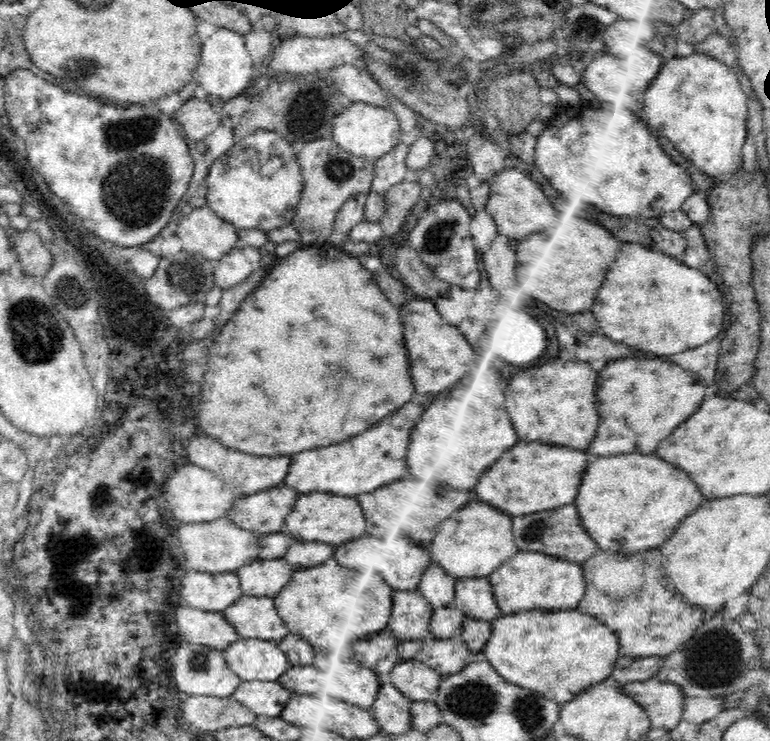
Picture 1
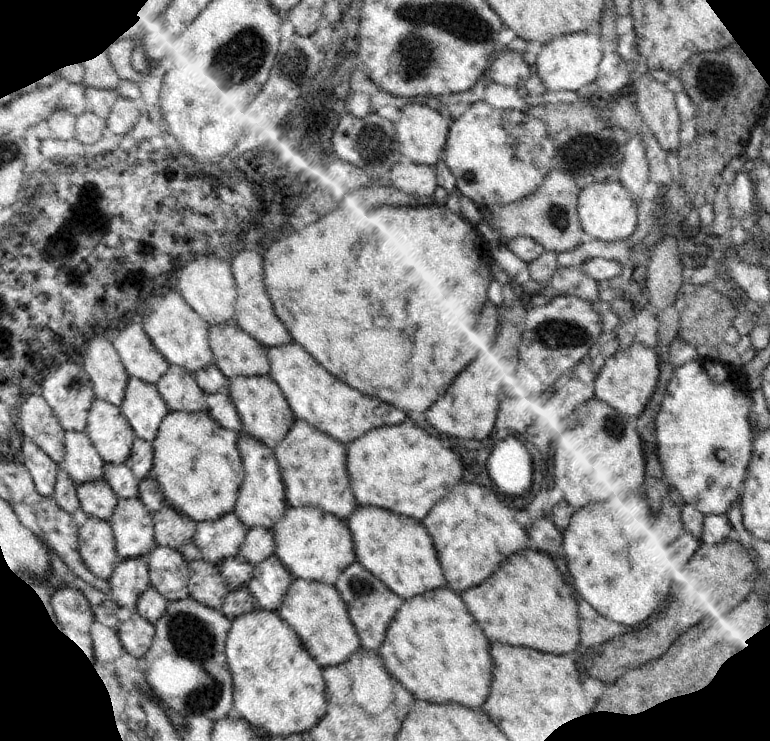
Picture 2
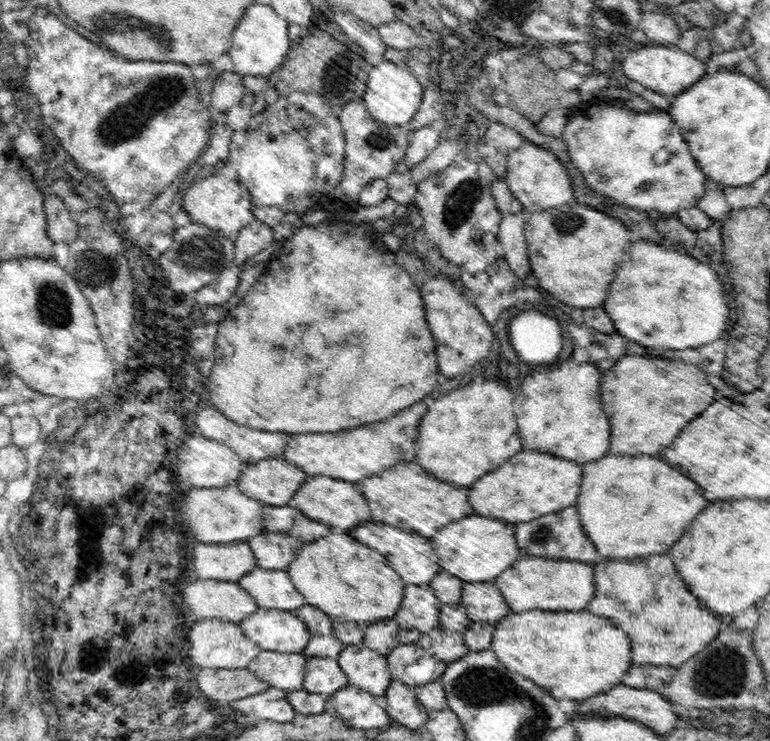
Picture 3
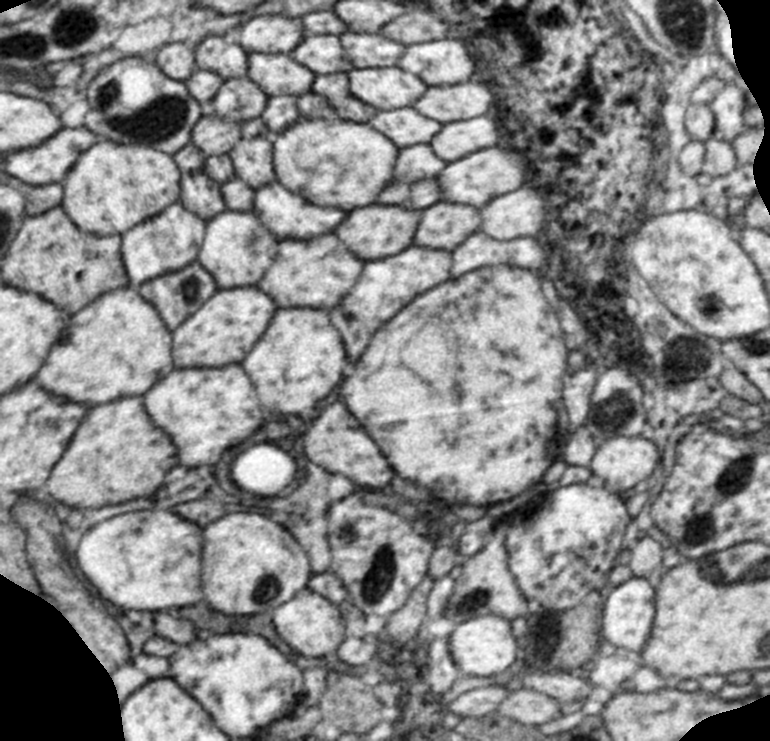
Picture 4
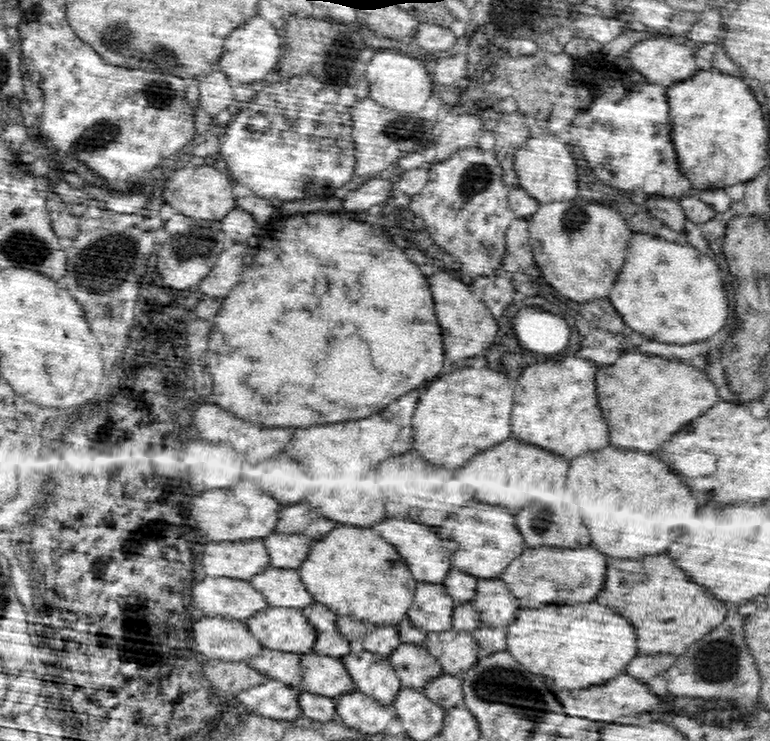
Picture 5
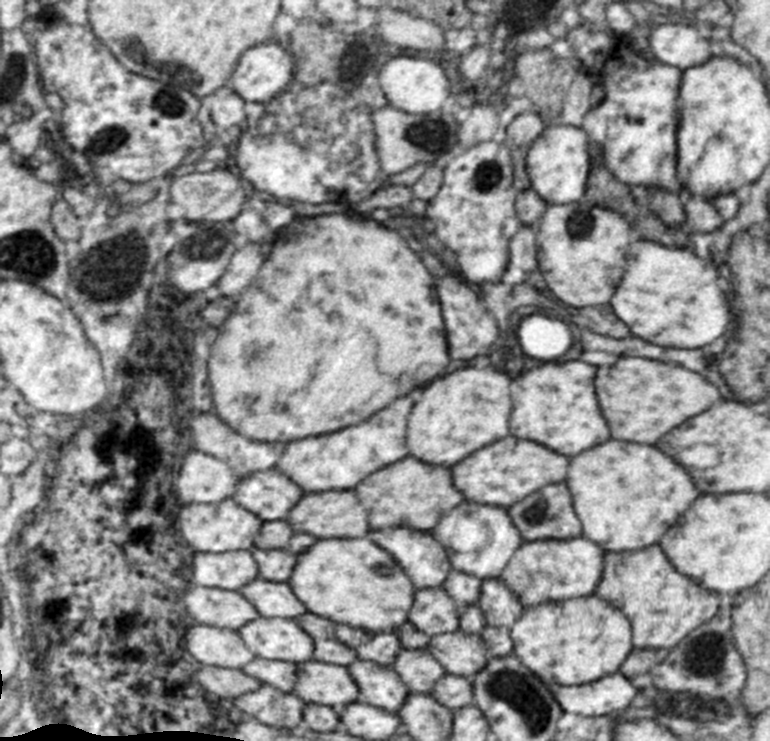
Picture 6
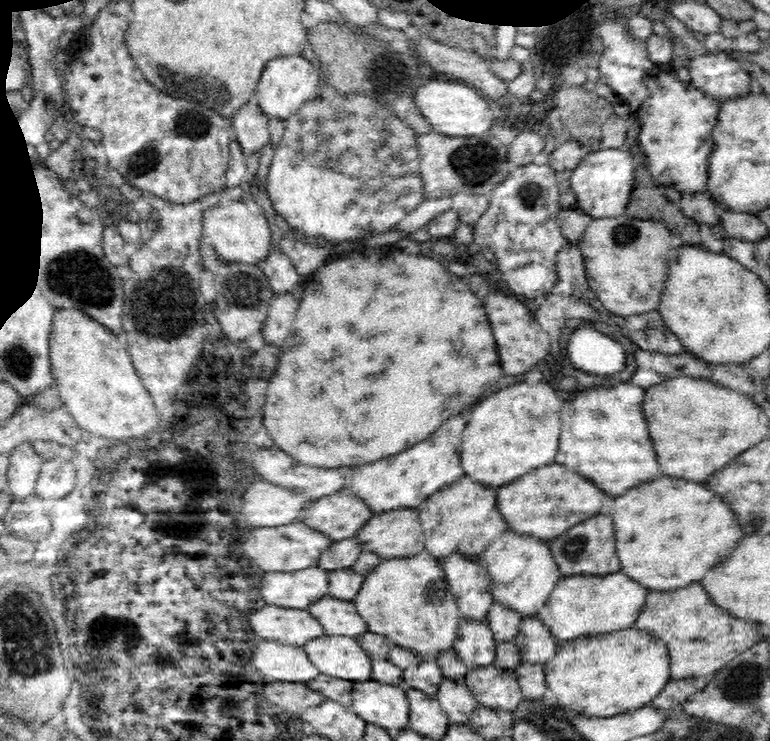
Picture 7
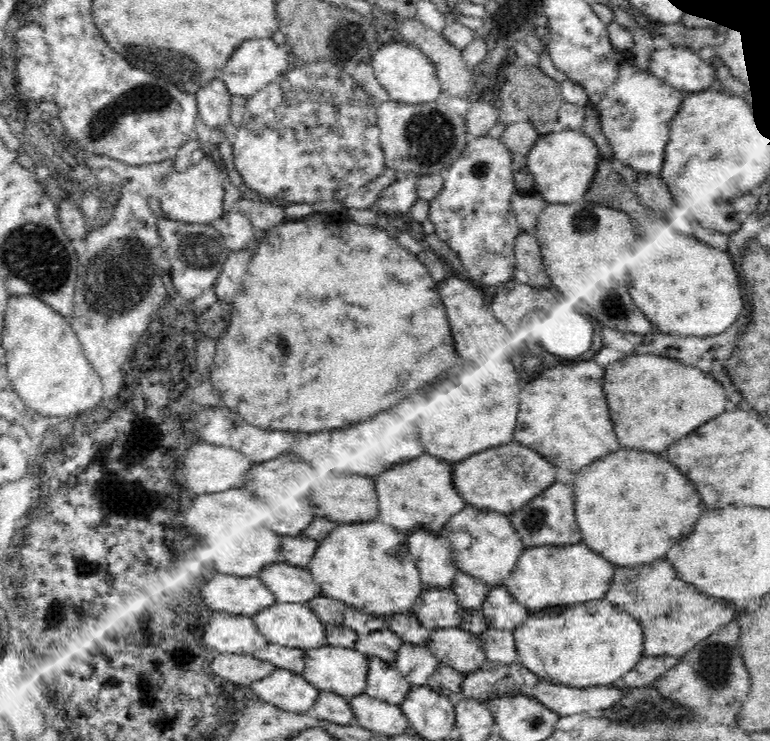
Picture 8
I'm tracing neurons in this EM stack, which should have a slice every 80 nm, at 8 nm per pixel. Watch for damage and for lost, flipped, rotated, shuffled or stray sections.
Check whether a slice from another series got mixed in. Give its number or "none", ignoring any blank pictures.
none

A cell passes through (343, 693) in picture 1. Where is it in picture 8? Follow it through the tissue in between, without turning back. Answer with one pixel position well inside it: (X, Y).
(384, 683)

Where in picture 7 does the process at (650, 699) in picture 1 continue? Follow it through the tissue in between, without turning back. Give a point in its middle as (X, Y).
(619, 729)

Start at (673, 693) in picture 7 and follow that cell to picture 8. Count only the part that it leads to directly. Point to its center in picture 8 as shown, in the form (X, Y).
(649, 669)

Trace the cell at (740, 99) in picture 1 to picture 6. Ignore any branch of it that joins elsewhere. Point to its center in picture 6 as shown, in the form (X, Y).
(718, 100)

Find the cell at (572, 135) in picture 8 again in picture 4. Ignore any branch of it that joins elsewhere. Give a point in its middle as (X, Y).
(313, 627)

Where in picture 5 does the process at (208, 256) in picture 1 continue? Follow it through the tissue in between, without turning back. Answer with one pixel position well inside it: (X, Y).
(202, 193)

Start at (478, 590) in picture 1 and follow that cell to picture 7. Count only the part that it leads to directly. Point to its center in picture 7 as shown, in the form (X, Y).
(536, 644)

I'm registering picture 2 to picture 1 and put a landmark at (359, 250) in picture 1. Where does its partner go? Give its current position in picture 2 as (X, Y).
(496, 274)

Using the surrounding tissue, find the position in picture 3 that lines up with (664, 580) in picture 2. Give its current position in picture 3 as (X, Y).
(711, 279)

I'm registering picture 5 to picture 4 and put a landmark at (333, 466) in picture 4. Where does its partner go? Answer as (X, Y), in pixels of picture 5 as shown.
(476, 306)

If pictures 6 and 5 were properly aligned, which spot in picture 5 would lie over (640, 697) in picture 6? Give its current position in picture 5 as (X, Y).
(647, 703)

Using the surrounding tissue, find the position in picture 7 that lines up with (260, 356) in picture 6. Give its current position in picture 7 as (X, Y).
(311, 399)

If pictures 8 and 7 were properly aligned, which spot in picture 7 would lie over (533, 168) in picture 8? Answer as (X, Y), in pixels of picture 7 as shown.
(580, 185)

